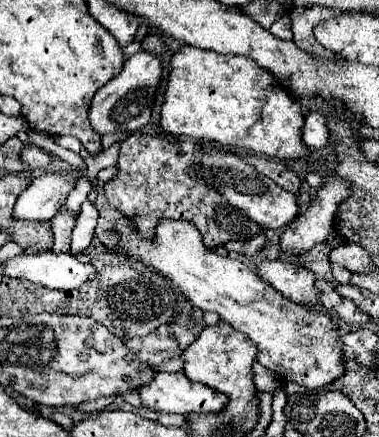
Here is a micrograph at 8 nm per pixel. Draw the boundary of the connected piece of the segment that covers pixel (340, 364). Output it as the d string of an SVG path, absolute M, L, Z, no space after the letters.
M130 219L116 221L122 255L130 255L154 271L170 277L188 301L202 311L216 311L222 321L252 339L260 353L258 363L274 371L282 381L298 383L306 389L320 389L344 373L344 341L336 319L328 313L306 309L262 281L242 261L222 257L204 247L200 231L186 221L162 221L154 239L144 239Z

